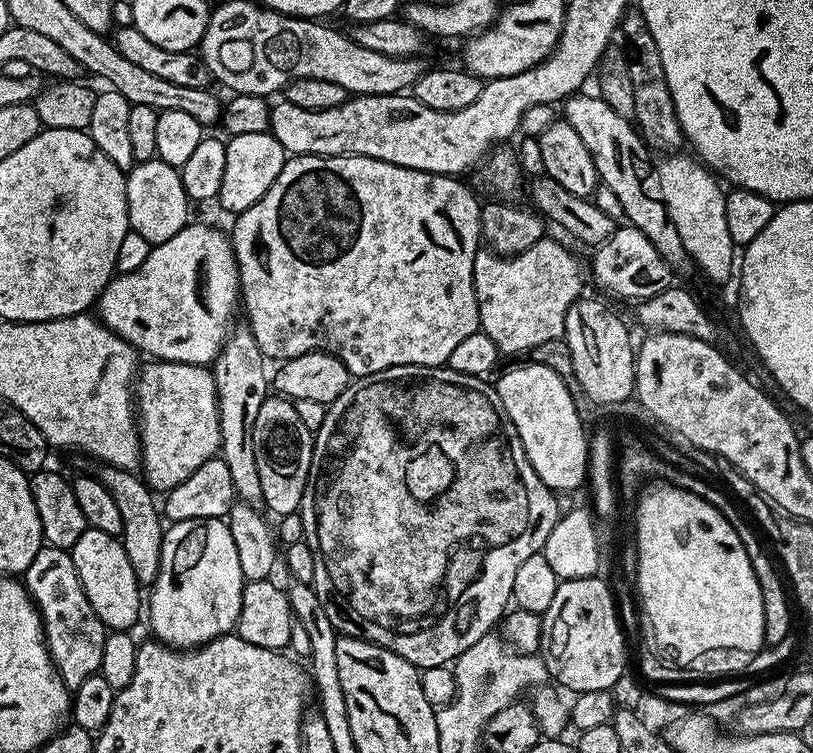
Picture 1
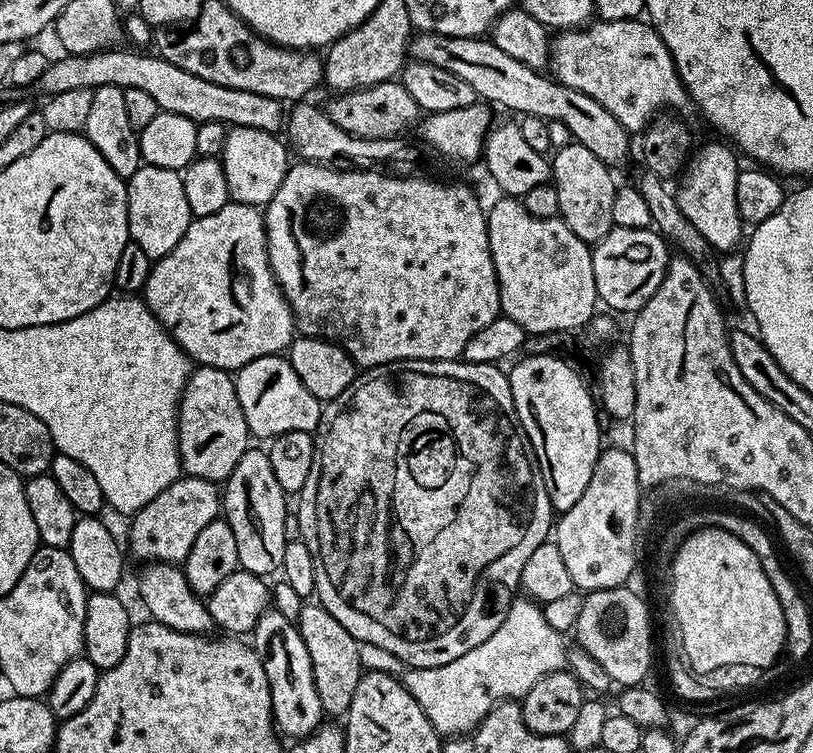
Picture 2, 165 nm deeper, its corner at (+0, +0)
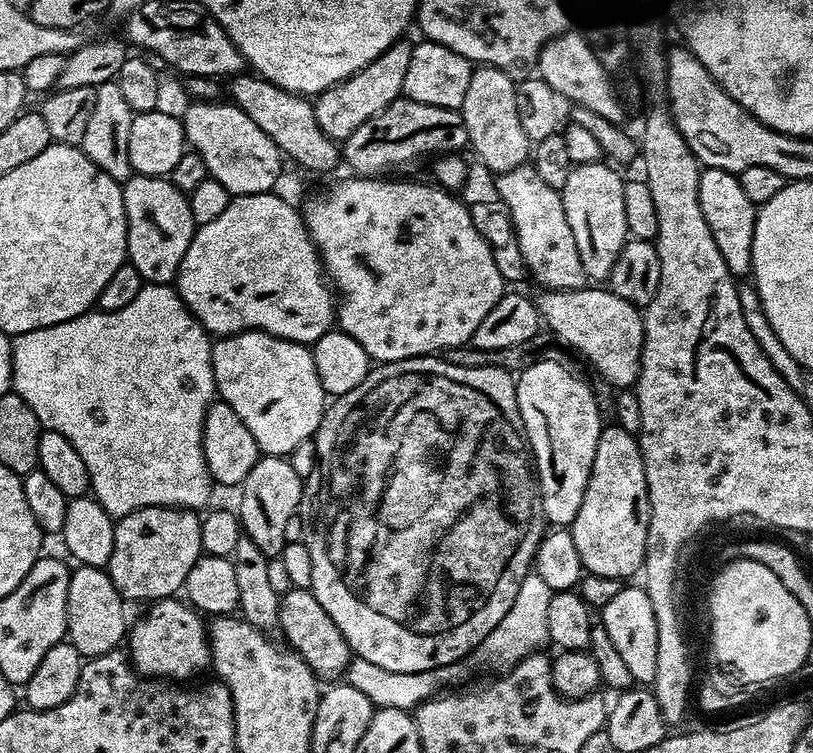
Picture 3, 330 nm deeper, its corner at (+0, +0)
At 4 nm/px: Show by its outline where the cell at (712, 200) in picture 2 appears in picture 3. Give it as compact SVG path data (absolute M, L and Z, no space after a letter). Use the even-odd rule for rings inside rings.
M704 168L698 182L698 202L706 217L706 226L710 226L710 234L714 234L714 242L718 245L718 254L722 254L722 262L726 262L733 276L747 277L752 271L752 243L758 208L750 202L750 198L746 198L739 175L717 168Z

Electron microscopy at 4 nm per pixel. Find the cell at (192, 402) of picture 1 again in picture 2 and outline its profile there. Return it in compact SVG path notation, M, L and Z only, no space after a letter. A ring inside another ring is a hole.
M193 367L184 387L184 397L180 399L180 411L176 413L178 430L178 450L181 469L189 476L197 476L213 482L227 481L228 475L238 466L238 458L250 446L248 423L238 402L235 379L223 368Z

